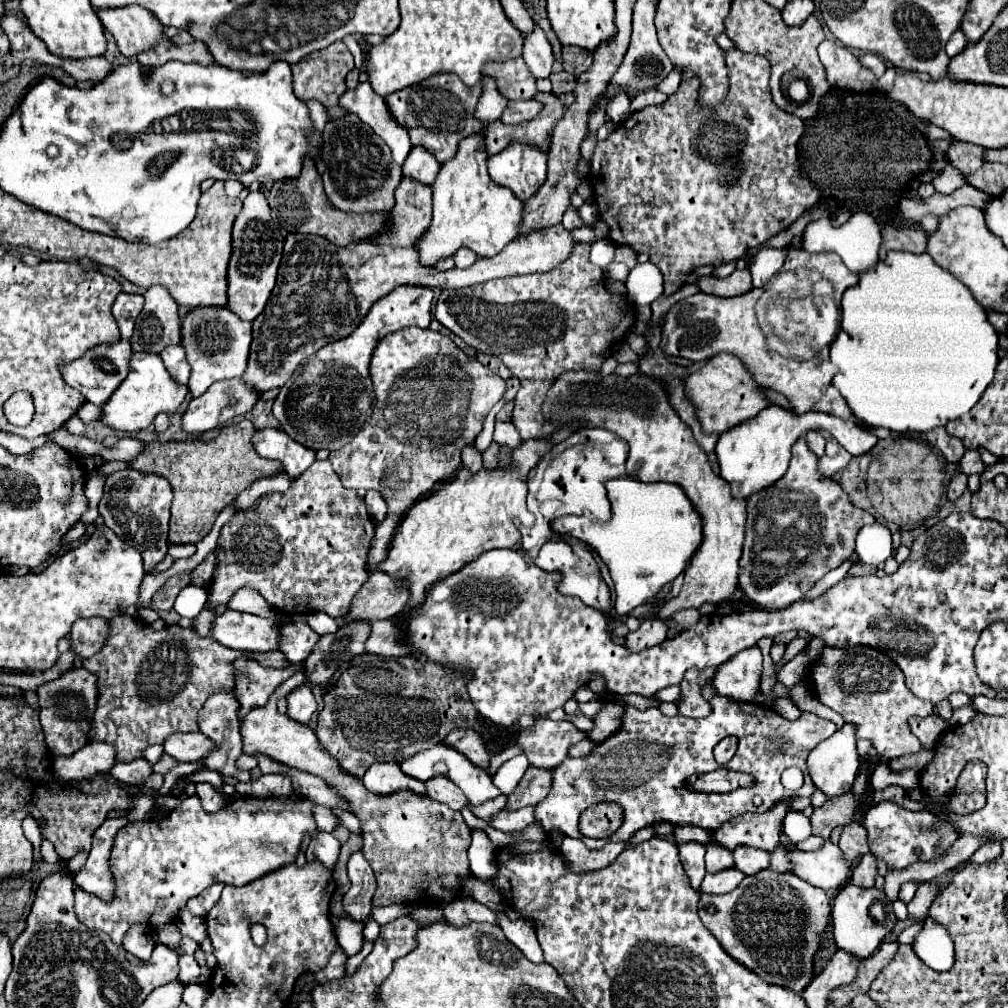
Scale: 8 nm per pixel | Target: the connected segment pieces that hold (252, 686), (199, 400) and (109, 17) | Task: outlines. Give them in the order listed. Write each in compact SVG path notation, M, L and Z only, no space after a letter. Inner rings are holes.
M238 659L234 663L236 669L236 697L240 701L238 715L244 717L254 707L262 707L268 697L276 691L276 687L300 671L300 665L288 665L286 669L272 669L262 667L256 659Z
M236 377L236 379L224 379L224 381L216 381L214 385L208 387L208 391L200 397L194 397L192 403L188 405L184 417L182 417L182 427L186 433L204 433L208 429L214 429L234 417L240 417L240 415L246 415L254 409L256 401L258 401L260 393L244 383L242 377Z
M110 7L94 9L102 25L112 33L124 57L132 59L162 39L162 25L144 7Z

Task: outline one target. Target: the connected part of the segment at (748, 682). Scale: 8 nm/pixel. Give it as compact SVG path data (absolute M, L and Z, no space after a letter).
M758 647L740 651L716 669L712 685L720 695L750 701L760 687L762 677L762 653Z

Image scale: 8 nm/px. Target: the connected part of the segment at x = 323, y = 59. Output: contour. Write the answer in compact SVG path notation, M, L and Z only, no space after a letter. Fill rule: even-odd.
M336 41L332 45L328 45L324 51L316 51L308 57L304 57L300 63L292 65L292 75L294 75L294 93L296 97L300 97L302 101L310 101L316 99L320 101L326 111L328 111L328 119L340 119L346 115L346 109L340 107L340 97L346 91L346 75L354 69L354 59L352 53L348 51L348 47L342 41Z

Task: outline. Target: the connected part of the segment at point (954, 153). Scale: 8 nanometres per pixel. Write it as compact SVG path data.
M952 143L946 155L948 155L950 163L960 173L966 173L966 175L978 171L984 165L984 149L972 145L972 143Z

